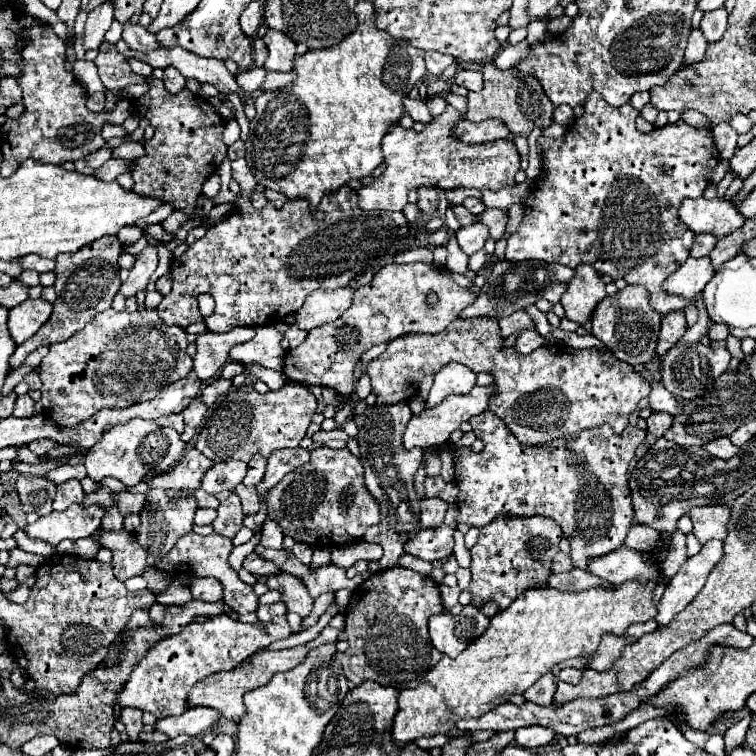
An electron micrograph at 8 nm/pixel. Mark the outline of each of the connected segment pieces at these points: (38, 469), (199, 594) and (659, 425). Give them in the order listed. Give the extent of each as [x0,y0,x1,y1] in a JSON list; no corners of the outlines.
[[12,460,60,476],[188,576,222,602],[648,412,672,438]]

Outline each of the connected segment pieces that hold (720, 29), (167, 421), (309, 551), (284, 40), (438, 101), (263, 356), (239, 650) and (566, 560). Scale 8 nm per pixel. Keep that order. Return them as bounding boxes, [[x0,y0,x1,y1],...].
[[700,6,728,42],[156,414,184,434],[291,542,314,563],[264,30,296,72],[426,94,446,116],[230,326,286,372],[118,614,292,718],[552,552,574,574]]

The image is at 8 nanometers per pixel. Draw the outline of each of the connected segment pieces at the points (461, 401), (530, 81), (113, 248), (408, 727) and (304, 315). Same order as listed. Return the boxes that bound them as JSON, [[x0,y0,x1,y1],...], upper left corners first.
[[404,386,496,450],[466,62,554,136],[10,236,122,370],[394,584,656,746],[294,288,354,332]]

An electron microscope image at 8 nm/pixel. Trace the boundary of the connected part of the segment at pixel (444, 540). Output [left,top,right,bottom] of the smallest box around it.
[404,524,454,562]

